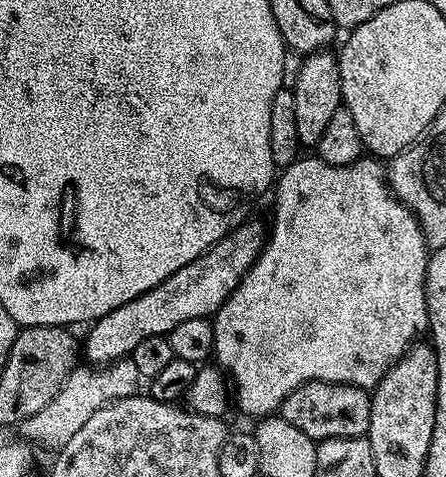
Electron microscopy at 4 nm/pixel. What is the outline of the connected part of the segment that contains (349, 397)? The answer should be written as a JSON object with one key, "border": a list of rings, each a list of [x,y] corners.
{"border":[[[312,381],[295,387],[291,395],[283,399],[279,415],[287,419],[298,431],[303,431],[318,443],[327,439],[365,437],[371,423],[370,394],[354,385],[332,385],[326,381]]]}

